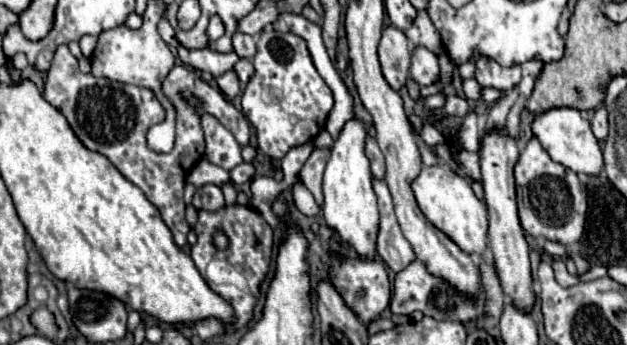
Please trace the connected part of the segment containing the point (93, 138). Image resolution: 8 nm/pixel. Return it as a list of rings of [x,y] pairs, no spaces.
[[[66,45],[56,49],[56,55],[52,59],[52,65],[46,73],[44,83],[44,99],[54,105],[70,123],[78,139],[88,147],[94,149],[110,159],[110,163],[136,187],[140,187],[146,195],[146,199],[158,207],[164,223],[174,235],[174,243],[178,247],[186,245],[186,235],[190,231],[186,219],[184,219],[184,183],[186,173],[202,159],[204,153],[204,135],[200,129],[200,119],[196,119],[196,111],[184,95],[196,95],[204,101],[204,107],[208,107],[208,113],[220,119],[220,123],[234,133],[236,141],[244,147],[248,145],[250,127],[246,117],[218,91],[212,89],[206,81],[197,75],[195,70],[184,65],[176,65],[168,77],[162,83],[166,97],[172,101],[176,109],[176,145],[170,153],[160,155],[146,147],[146,131],[152,123],[158,123],[164,119],[164,109],[152,107],[154,95],[152,91],[134,87],[134,85],[122,85],[110,79],[96,79],[94,75],[84,75],[78,69],[76,57],[68,51]]]

